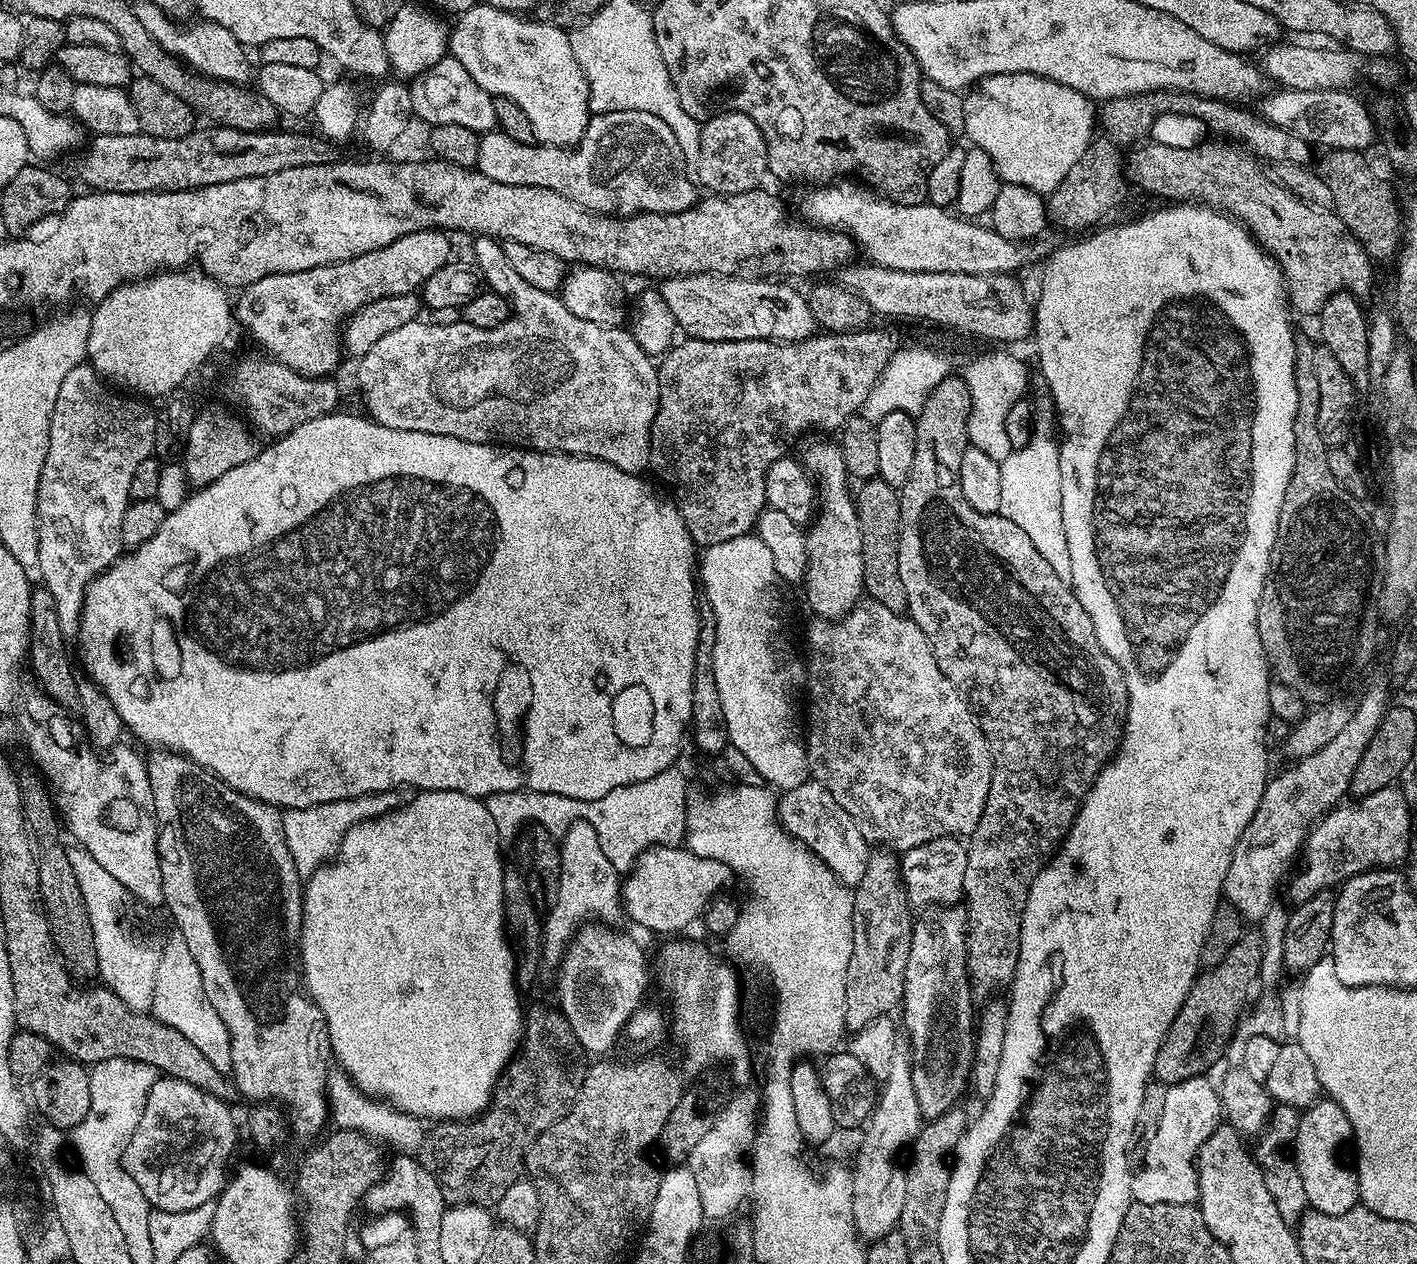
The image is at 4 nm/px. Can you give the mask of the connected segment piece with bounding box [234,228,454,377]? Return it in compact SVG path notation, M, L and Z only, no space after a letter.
M427 228L421 232L411 232L390 246L382 246L378 250L370 250L370 254L362 254L353 260L343 260L337 264L318 266L314 270L298 270L290 274L270 274L253 284L244 285L234 300L234 316L240 324L261 344L263 351L271 359L290 366L303 376L331 377L332 371L340 364L342 357L342 325L349 316L353 316L362 306L374 302L378 298L386 298L394 294L416 292L434 270L446 266L453 259L452 244L443 231Z

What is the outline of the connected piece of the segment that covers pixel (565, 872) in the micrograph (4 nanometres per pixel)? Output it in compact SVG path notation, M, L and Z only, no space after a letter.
M588 820L574 821L560 837L562 862L558 898L547 911L543 930L541 961L545 967L557 967L571 939L587 922L616 924L623 917L622 878L610 858L602 853L597 831Z

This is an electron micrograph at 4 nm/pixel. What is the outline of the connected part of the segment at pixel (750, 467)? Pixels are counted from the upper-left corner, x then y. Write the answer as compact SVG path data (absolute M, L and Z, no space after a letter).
M865 326L860 328L859 331L852 332L817 334L815 336L807 336L804 340L793 340L791 342L781 342L779 340L693 340L688 338L683 341L685 344L680 344L681 342L673 343L672 347L664 353L656 370L656 373L658 374L658 386L660 387L660 397L658 398L658 414L654 418L654 422L652 423L652 433L650 434L650 468L651 471L654 470L658 475L660 475L661 482L673 492L671 495L674 497L674 503L677 510L679 510L682 514L682 522L686 522L686 530L690 530L690 538L695 544L697 544L697 546L701 549L706 549L710 546L714 546L718 542L728 542L730 538L749 535L749 533L755 529L756 520L766 507L766 474L770 470L770 466L774 466L774 462L778 462L784 456L789 455L790 449L788 449L788 447L790 447L791 444L799 438L799 436L806 435L811 428L817 428L817 430L820 431L817 433L820 434L835 433L837 430L844 427L845 422L848 421L851 416L857 415L857 413L863 409L866 398L870 394L870 390L874 390L874 386L878 382L878 378L886 370L886 366L890 362L890 358L894 355L894 353L900 351L902 347L900 336L894 329L872 327L873 326Z

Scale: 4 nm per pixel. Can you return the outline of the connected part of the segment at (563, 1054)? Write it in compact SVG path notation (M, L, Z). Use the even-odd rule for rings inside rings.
M528 1004L524 1013L524 1034L520 1041L519 1049L512 1061L508 1063L508 1067L500 1075L496 1082L496 1089L492 1091L492 1101L488 1103L488 1107L480 1115L472 1117L470 1120L445 1120L437 1123L436 1128L427 1133L424 1143L418 1149L418 1159L422 1166L426 1166L426 1170L430 1170L430 1174L434 1174L434 1178L438 1182L438 1186L442 1190L445 1201L449 1205L453 1204L483 1204L485 1206L495 1206L502 1198L502 1194L506 1194L506 1190L510 1190L510 1186L514 1186L516 1180L521 1179L522 1173L525 1171L524 1156L528 1153L528 1147L538 1139L546 1130L550 1130L550 1126L554 1126L554 1122L558 1122L572 1108L572 1103L578 1098L578 1090L582 1090L582 1082L584 1081L584 1073L586 1071L586 1053L582 1042L578 1042L578 1038L574 1034L574 1030L570 1030L570 1022L566 1022L566 1018L562 1015L559 1007L552 1006L547 1008L544 1004Z

